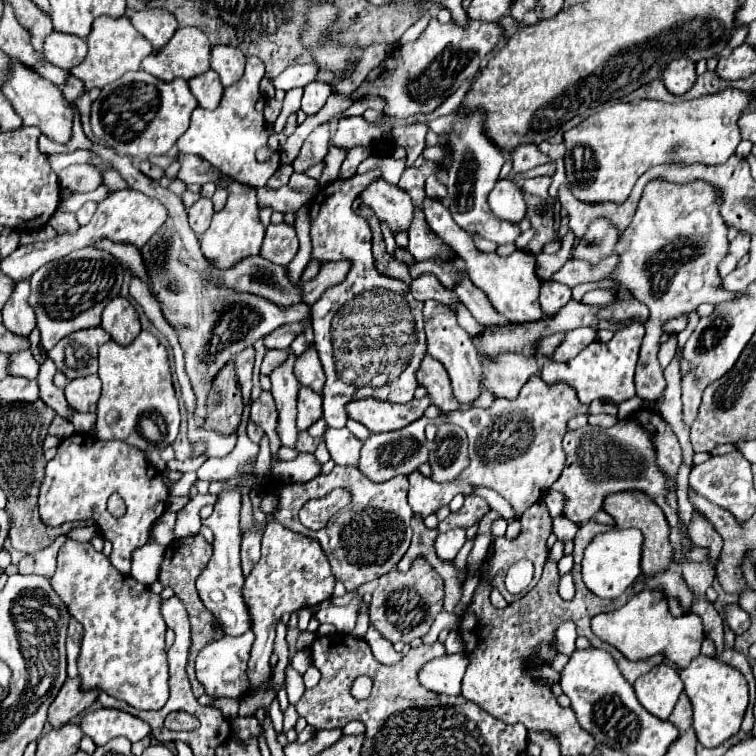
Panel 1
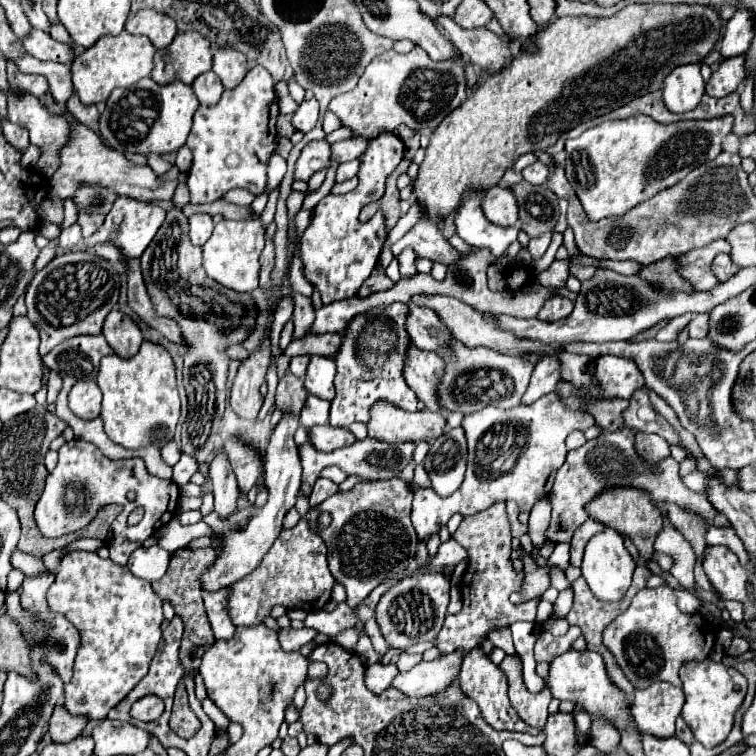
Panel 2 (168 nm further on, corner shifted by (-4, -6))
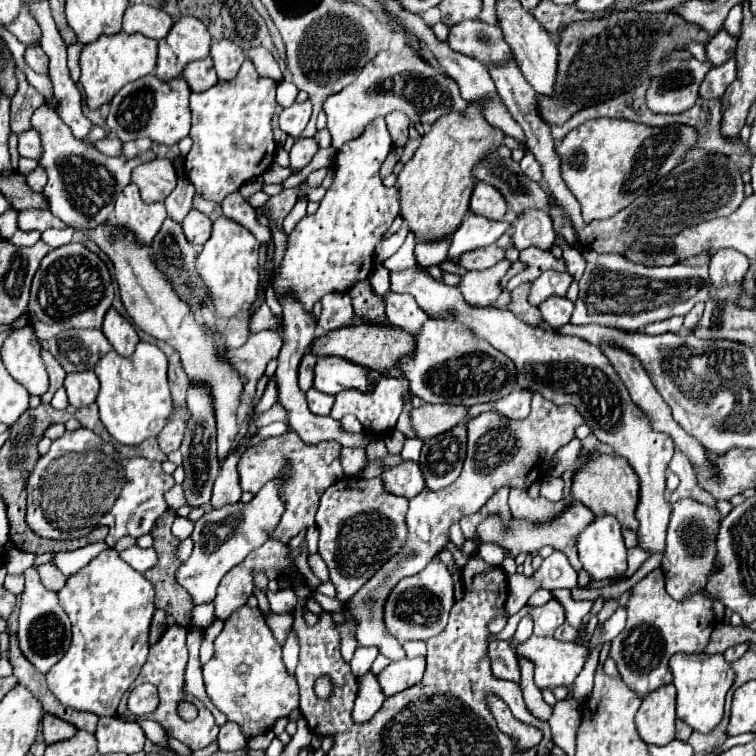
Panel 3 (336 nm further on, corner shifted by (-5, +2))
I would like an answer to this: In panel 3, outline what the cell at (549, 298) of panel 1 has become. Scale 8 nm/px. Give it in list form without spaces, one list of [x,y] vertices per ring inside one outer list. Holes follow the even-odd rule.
[[[550,296],[538,308],[540,308],[540,314],[546,324],[550,324],[552,328],[560,328],[562,324],[566,324],[570,320],[574,304],[564,296]]]

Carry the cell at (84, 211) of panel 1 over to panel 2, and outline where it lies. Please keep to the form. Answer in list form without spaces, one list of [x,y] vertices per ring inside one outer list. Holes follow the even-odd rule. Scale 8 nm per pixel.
[[[73,224],[73,226],[69,226],[67,230],[63,230],[61,232],[61,236],[59,236],[59,244],[61,244],[61,248],[65,248],[65,250],[73,250],[79,242],[81,242],[81,226],[79,224]]]

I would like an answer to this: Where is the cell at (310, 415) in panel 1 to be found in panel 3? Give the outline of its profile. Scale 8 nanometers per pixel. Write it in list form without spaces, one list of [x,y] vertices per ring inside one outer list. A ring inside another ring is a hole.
[[[310,388],[306,392],[306,398],[308,398],[308,408],[310,408],[312,414],[318,414],[318,416],[328,416],[330,414],[332,404],[334,404],[334,396],[328,396],[328,394],[318,392],[316,388]]]

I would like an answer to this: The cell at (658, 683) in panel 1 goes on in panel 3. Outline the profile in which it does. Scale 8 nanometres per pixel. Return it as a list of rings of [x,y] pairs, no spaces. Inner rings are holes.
[[[664,684],[650,692],[636,714],[636,728],[646,744],[664,746],[674,740],[676,720],[676,690],[674,684]]]

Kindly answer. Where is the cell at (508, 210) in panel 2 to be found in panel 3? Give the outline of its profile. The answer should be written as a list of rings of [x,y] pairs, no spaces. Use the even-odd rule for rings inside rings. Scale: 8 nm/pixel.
[[[478,182],[474,188],[474,194],[472,194],[472,200],[470,200],[470,210],[478,212],[490,220],[502,220],[508,210],[508,204],[498,188],[494,188],[486,182]]]

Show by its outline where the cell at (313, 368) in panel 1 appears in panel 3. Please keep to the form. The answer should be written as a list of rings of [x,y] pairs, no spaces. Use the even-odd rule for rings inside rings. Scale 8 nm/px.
[[[324,356],[318,358],[318,364],[314,368],[314,388],[324,394],[338,394],[346,388],[370,390],[366,372],[368,370],[364,366],[358,366],[350,360]]]

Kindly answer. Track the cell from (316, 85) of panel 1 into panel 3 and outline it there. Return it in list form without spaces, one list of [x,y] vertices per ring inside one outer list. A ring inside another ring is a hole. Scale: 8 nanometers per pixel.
[[[310,100],[300,102],[300,104],[292,104],[292,106],[284,108],[284,112],[280,114],[280,128],[286,134],[298,138],[310,120],[310,114],[312,114]]]

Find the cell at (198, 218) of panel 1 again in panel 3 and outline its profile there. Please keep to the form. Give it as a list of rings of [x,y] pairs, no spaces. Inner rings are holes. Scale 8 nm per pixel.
[[[190,210],[188,216],[184,218],[182,222],[182,228],[184,228],[184,234],[186,238],[192,242],[192,244],[204,244],[208,238],[210,238],[210,232],[212,232],[212,222],[206,214],[202,214],[200,210]]]

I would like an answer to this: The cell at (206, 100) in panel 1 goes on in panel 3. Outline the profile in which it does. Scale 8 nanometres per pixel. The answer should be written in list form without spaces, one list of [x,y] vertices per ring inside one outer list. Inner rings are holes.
[[[210,58],[192,62],[190,66],[184,68],[182,76],[188,82],[188,86],[190,86],[192,92],[204,92],[204,90],[212,88],[218,82],[218,76],[214,72],[214,66],[212,66]]]

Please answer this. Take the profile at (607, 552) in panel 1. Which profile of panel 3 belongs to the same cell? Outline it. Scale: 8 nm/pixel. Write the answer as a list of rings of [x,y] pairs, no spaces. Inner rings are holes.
[[[596,516],[594,524],[578,536],[582,568],[594,580],[622,576],[628,568],[626,552],[628,548],[622,538],[622,528],[614,516]]]

